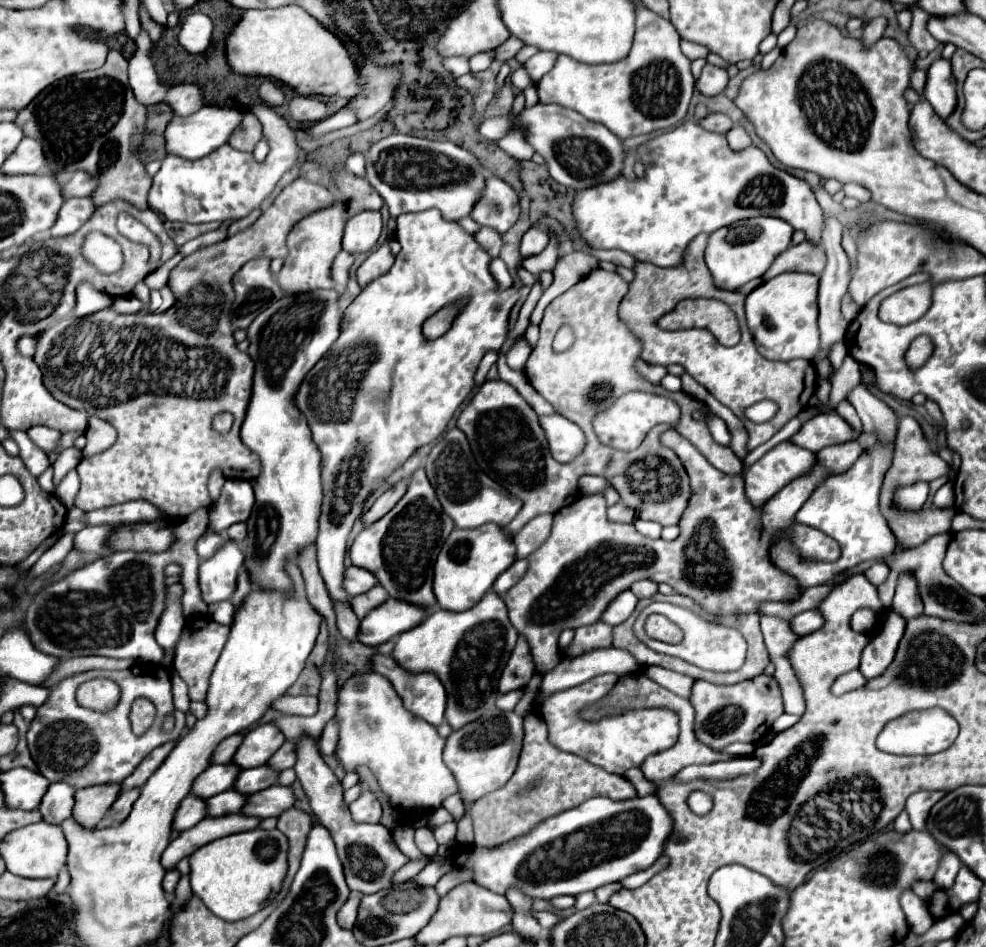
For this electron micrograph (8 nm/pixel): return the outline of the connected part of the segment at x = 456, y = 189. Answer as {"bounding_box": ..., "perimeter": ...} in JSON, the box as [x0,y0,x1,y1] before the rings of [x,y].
{"bounding_box":[364,134,486,222],"perimeter":[[[390,134],[364,152],[366,180],[388,204],[390,216],[438,208],[442,216],[456,222],[470,214],[484,186],[486,170],[478,160],[454,142],[438,142],[408,134]]]}

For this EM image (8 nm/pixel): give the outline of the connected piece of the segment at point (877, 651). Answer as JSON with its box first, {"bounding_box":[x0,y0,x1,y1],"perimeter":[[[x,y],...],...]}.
{"bounding_box":[860,610,906,680],"perimeter":[[[888,610],[882,622],[882,630],[870,640],[870,644],[862,652],[860,672],[866,676],[866,680],[880,676],[894,660],[898,642],[904,634],[904,626],[906,626],[906,620],[898,612]]]}

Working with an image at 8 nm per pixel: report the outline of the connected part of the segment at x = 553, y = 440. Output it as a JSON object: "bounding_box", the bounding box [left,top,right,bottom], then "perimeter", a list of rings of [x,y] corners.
{"bounding_box":[538,414,584,462],"perimeter":[[[560,414],[540,416],[538,422],[546,434],[546,440],[548,440],[548,446],[550,446],[554,460],[570,462],[582,452],[584,434],[574,422],[566,420]]]}

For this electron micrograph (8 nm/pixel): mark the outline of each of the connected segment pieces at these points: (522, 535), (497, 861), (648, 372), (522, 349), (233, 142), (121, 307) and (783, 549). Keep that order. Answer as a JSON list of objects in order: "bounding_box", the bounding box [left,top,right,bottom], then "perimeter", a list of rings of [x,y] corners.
[{"bounding_box":[514,514,548,560],"perimeter":[[[548,514],[536,516],[530,520],[514,538],[516,544],[516,560],[526,558],[530,552],[540,548],[540,544],[548,538]]]},{"bounding_box":[454,796,672,900],"perimeter":[[[598,796],[542,820],[532,832],[504,844],[492,848],[460,844],[454,848],[454,856],[468,856],[464,868],[474,872],[474,882],[482,888],[500,894],[518,888],[530,898],[550,900],[560,894],[576,896],[580,892],[596,890],[598,886],[620,882],[628,874],[646,870],[660,858],[670,832],[672,818],[660,804],[658,796],[620,802]]]},{"bounding_box":[636,360,666,384],"perimeter":[[[636,360],[636,372],[640,372],[640,376],[644,376],[644,380],[648,380],[650,384],[660,384],[660,380],[666,376],[664,366],[646,364],[644,360]]]},{"bounding_box":[506,336,532,370],"perimeter":[[[522,336],[520,340],[516,340],[516,344],[512,344],[512,348],[506,352],[506,362],[510,368],[516,368],[516,370],[522,370],[524,368],[524,362],[528,360],[532,352],[532,346],[526,342],[526,338]]]},{"bounding_box":[228,112,262,152],"perimeter":[[[250,112],[244,114],[244,120],[240,122],[240,128],[236,128],[236,132],[232,132],[228,144],[236,150],[246,150],[252,152],[252,148],[256,146],[256,142],[262,136],[262,128],[260,122],[256,120],[256,116],[252,116]]]},{"bounding_box":[114,298,140,312],"perimeter":[[[118,298],[114,300],[114,308],[118,312],[134,312],[140,308],[140,302],[136,298]]]},{"bounding_box":[772,444,896,588],"perimeter":[[[874,444],[866,454],[862,454],[856,464],[850,468],[850,472],[840,474],[840,476],[830,476],[822,484],[818,484],[810,496],[808,502],[798,510],[796,522],[812,526],[830,538],[834,538],[840,544],[842,556],[836,562],[800,562],[800,568],[796,568],[796,554],[788,546],[780,546],[778,550],[772,548],[772,560],[776,562],[778,568],[792,572],[798,576],[800,584],[804,588],[826,584],[828,580],[836,578],[840,572],[854,568],[860,562],[866,560],[878,560],[894,552],[896,548],[896,538],[894,532],[888,528],[888,522],[884,520],[884,514],[880,512],[880,488],[884,482],[884,474],[892,464],[892,452],[894,444]]]}]

